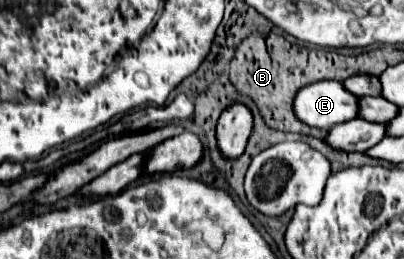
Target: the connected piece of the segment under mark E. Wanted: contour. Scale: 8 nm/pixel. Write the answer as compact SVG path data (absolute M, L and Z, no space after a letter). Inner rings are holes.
M322 80L304 86L296 94L294 112L304 124L328 130L338 122L358 118L358 96L348 92L344 82Z

